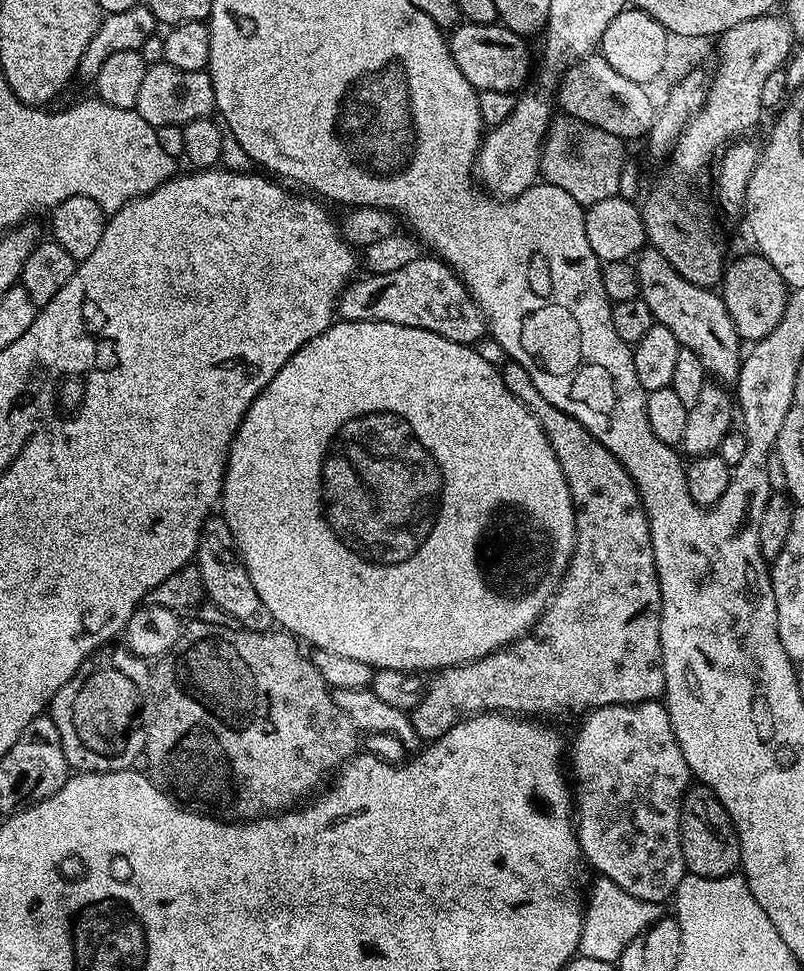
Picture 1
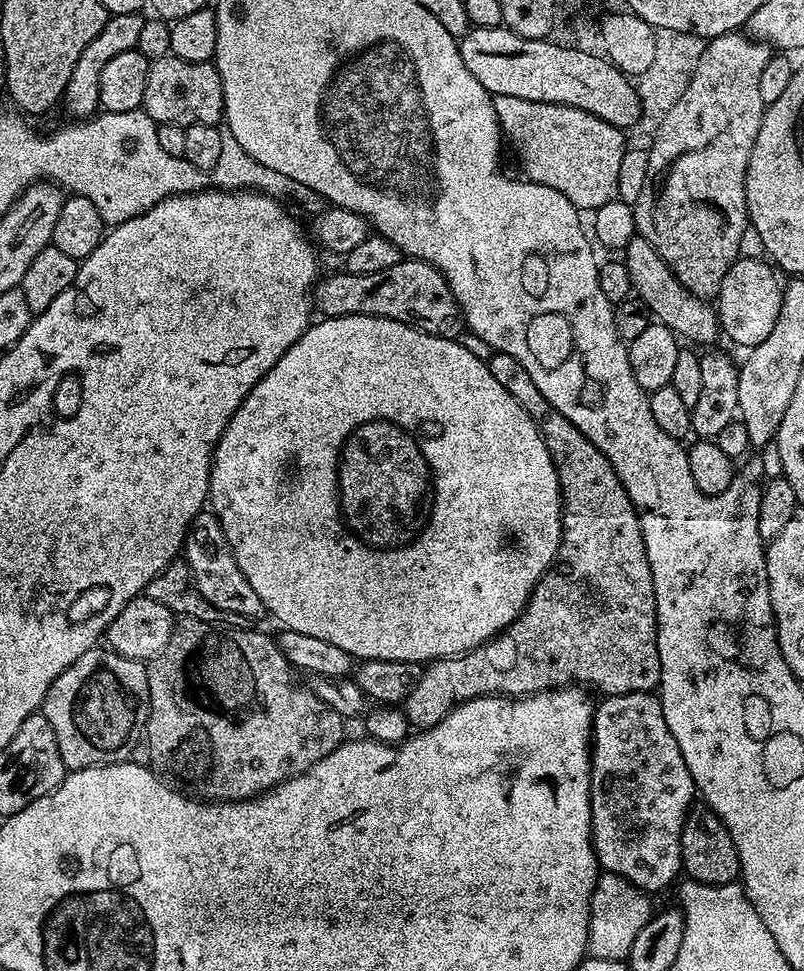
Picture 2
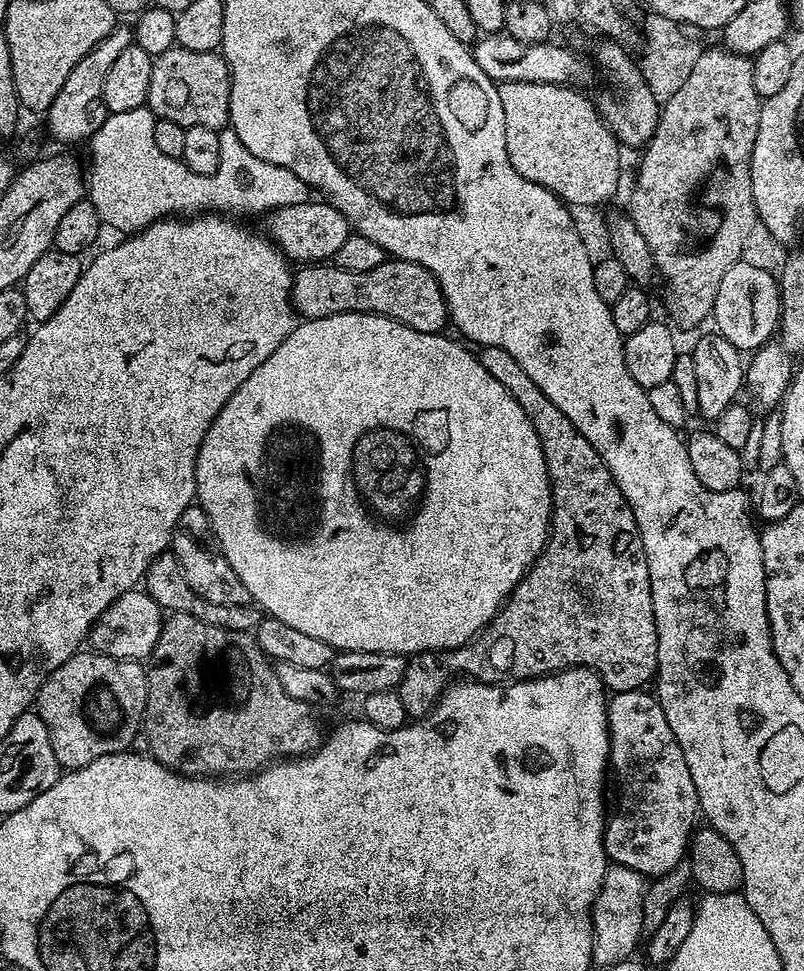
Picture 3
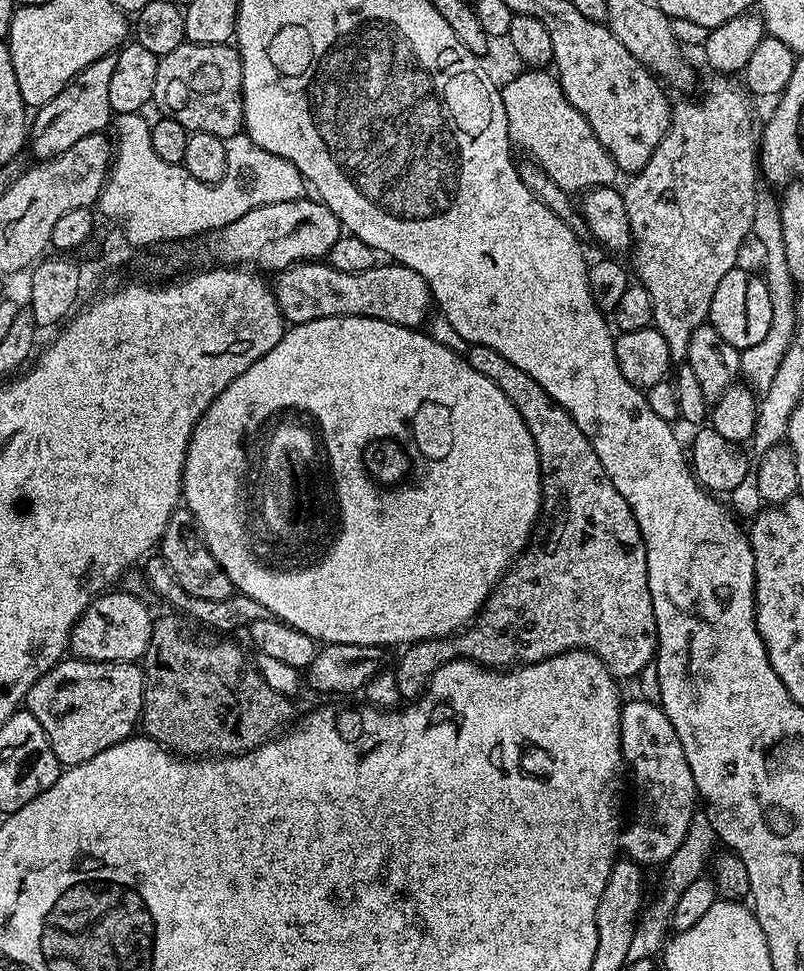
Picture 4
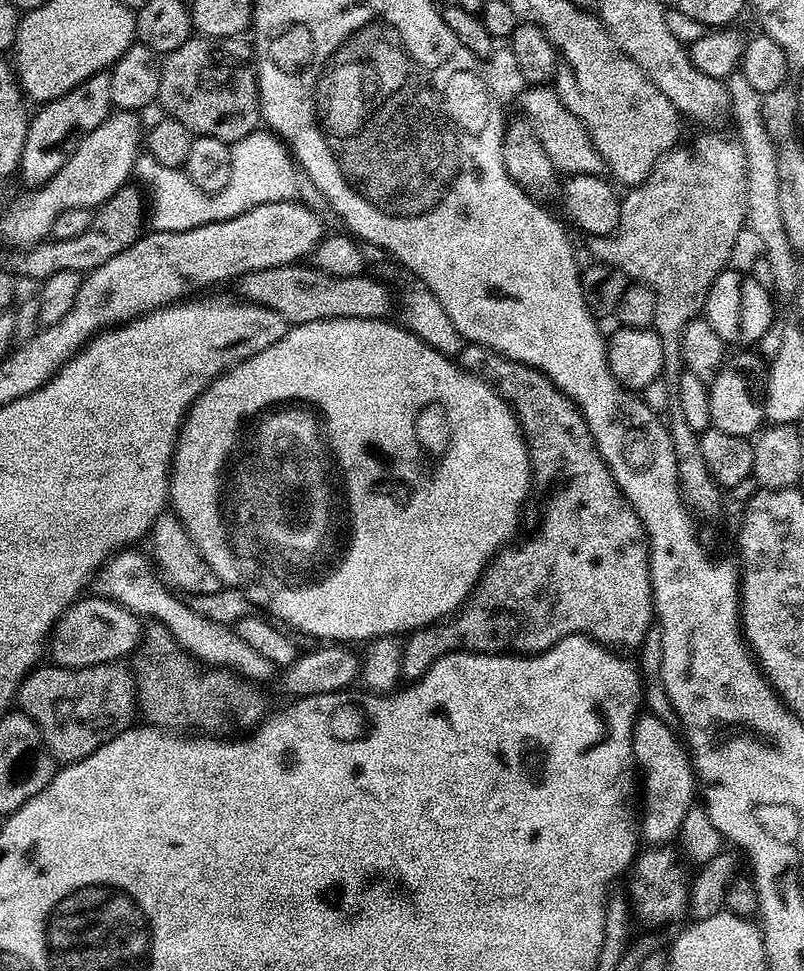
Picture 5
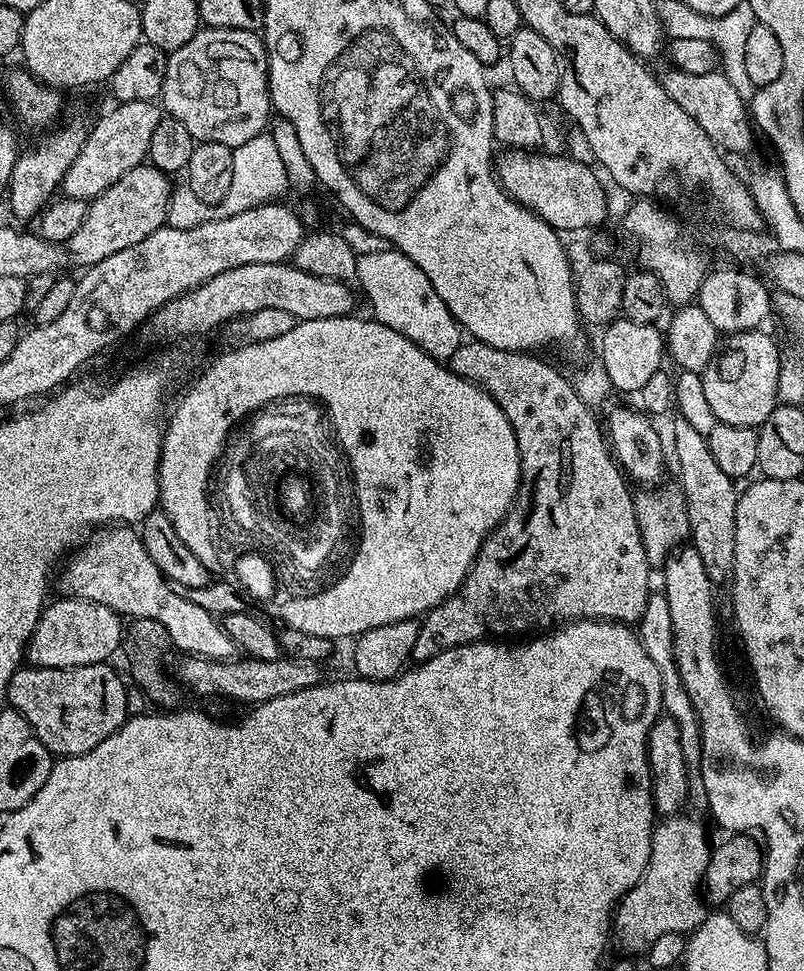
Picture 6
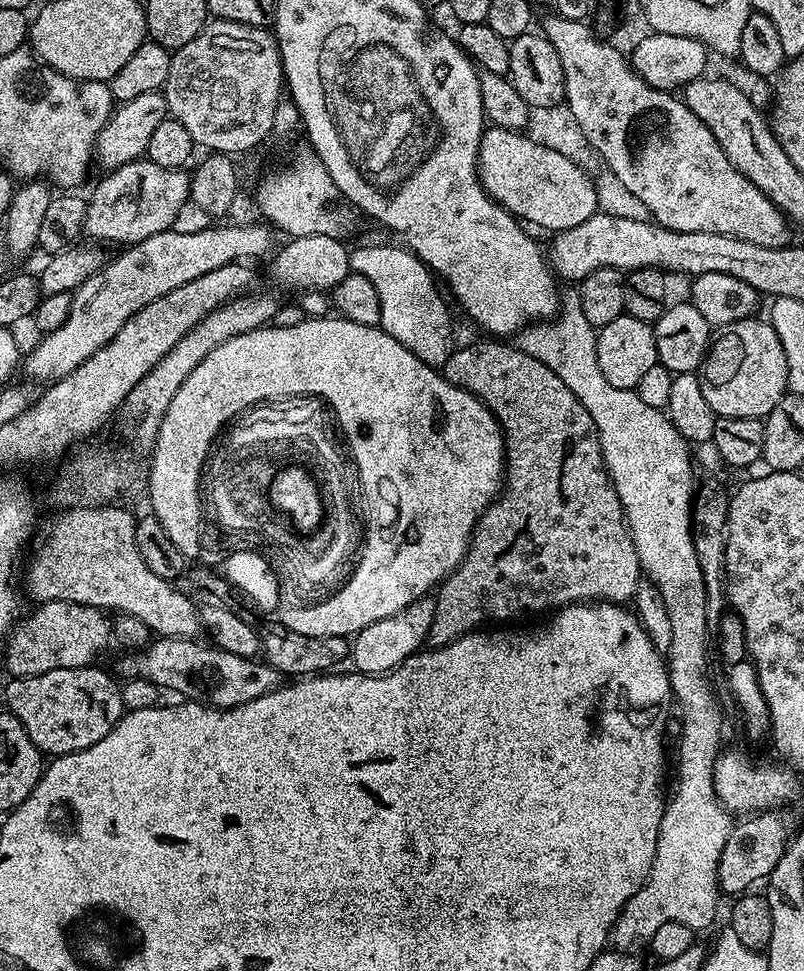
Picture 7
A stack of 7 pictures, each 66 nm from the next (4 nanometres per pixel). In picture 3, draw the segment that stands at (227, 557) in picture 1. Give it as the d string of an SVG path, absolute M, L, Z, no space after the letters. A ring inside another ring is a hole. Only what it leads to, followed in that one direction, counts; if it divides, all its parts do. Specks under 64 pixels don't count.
M193 503L182 510L182 518L178 518L178 526L172 535L170 554L180 567L180 572L190 582L190 590L206 598L206 602L214 602L214 606L242 606L249 603L250 597L246 586L242 586L238 574L234 574L230 562L216 547L216 536L210 526L210 518L206 518L206 510Z

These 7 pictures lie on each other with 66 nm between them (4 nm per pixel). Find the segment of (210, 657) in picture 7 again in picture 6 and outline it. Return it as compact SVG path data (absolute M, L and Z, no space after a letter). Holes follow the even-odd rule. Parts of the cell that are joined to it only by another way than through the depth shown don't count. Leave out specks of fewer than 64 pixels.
M184 654L179 659L174 676L187 691L189 688L190 691L197 692L200 696L221 696L224 700L237 700L240 704L248 704L247 706L270 702L279 696L294 694L298 690L306 690L310 686L321 683L322 680L320 664L291 658L207 660L201 656Z

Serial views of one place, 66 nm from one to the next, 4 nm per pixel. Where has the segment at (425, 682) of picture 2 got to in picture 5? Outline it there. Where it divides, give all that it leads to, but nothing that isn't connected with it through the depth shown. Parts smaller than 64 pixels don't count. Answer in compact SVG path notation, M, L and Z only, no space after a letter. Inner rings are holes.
M471 342L465 343L464 348L458 355L458 363L461 368L468 372L473 372L476 376L488 383L496 393L504 399L512 408L512 413L516 415L516 420L520 424L520 429L524 431L524 440L528 444L528 451L532 457L532 491L530 499L522 513L522 536L524 540L517 539L515 542L505 544L499 552L493 556L492 561L485 568L480 581L474 586L472 593L468 595L466 601L459 612L455 613L447 622L437 622L428 624L424 628L419 628L417 632L411 633L403 641L404 657L402 658L401 677L405 681L420 680L438 658L442 658L451 652L502 652L505 654L535 654L545 652L550 646L557 644L562 638L567 636L590 636L600 644L607 644L613 650L628 650L624 648L636 648L648 636L648 631L654 628L654 605L652 603L652 579L648 569L648 545L650 543L648 533L644 531L644 524L638 518L638 514L630 506L630 502L622 494L622 490L614 482L614 478L608 469L600 451L596 449L596 443L590 432L590 426L584 421L584 416L576 409L576 403L572 401L565 392L546 374L542 374L538 369L523 364L517 360L506 358L498 354L493 348L487 348L481 344Z

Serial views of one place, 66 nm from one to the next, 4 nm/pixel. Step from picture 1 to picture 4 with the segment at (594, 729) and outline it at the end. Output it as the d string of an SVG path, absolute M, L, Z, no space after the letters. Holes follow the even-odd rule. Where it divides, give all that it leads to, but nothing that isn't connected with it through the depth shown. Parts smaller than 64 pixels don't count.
M632 700L620 709L620 749L630 773L630 784L636 787L636 805L632 817L622 828L622 852L641 866L663 866L681 846L690 829L691 818L698 811L694 774L686 762L686 750L670 726L659 703Z

